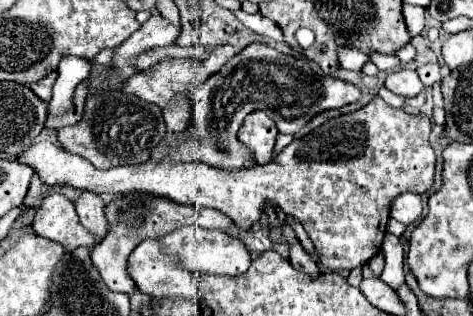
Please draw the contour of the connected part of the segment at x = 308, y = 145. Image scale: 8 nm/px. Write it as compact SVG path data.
M379 96L371 100L367 106L363 106L357 112L343 114L339 118L331 118L327 124L319 126L311 134L303 138L295 138L277 158L273 158L265 166L249 168L249 170L237 170L237 172L225 172L219 168L211 168L207 164L171 164L169 156L163 158L159 164L147 160L145 164L125 168L109 168L99 170L89 160L71 154L51 142L39 142L31 144L27 150L17 154L17 162L31 166L43 184L49 186L71 186L79 190L89 190L95 194L131 194L131 192L143 192L159 198L167 198L175 204L195 204L195 206L209 206L217 208L223 214L227 214L231 220L235 220L241 228L251 230L253 222L259 220L259 214L263 212L265 200L271 200L275 208L281 208L285 214L295 216L307 230L309 238L313 240L319 260L329 270L353 270L361 264L367 264L383 244L387 220L389 220L389 206L391 202L403 194L403 192L415 192L423 194L429 192L433 186L433 174L435 174L435 154L429 144L431 134L431 120L421 114L407 114L405 110L391 108L385 100Z

